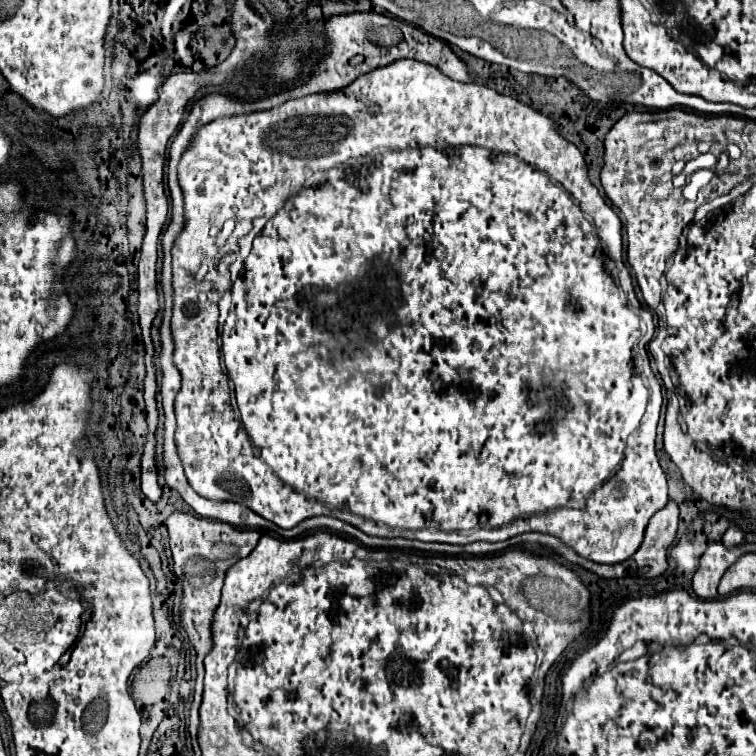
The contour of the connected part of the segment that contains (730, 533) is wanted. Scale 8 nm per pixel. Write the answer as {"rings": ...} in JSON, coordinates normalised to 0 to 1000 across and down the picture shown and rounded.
{"rings":[[[967,696],[967,698],[959,704],[959,709],[956,709],[954,717],[956,717],[956,722],[970,725],[970,722],[978,722],[978,720],[985,717],[985,706],[983,706],[975,696]]]}

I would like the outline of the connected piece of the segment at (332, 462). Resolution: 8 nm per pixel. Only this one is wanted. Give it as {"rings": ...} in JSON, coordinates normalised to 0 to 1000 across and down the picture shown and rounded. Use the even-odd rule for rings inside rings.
{"rings":[[[530,77],[530,79],[520,79],[517,85],[501,87],[501,90],[491,93],[491,95],[485,95],[485,98],[478,98],[475,103],[470,103],[462,114],[451,116],[448,122],[411,124],[411,127],[401,127],[401,130],[393,130],[393,132],[380,132],[377,138],[372,138],[366,143],[358,143],[358,146],[348,146],[348,148],[329,148],[329,151],[284,156],[282,161],[266,167],[253,180],[250,196],[242,201],[239,214],[234,220],[234,230],[237,230],[237,246],[242,251],[245,299],[237,307],[237,312],[231,315],[231,323],[226,328],[226,339],[229,339],[229,368],[226,368],[226,373],[229,373],[229,421],[226,421],[226,444],[229,444],[229,452],[231,452],[229,481],[231,481],[231,487],[239,495],[239,513],[237,513],[234,524],[231,524],[231,553],[234,553],[231,587],[234,587],[234,598],[237,598],[245,630],[247,630],[247,635],[255,643],[258,651],[263,651],[266,656],[279,659],[279,661],[319,664],[327,672],[332,672],[335,677],[340,677],[343,683],[348,683],[351,688],[366,693],[369,698],[388,698],[398,688],[406,688],[409,683],[430,680],[430,683],[451,685],[451,688],[462,690],[462,693],[489,709],[505,712],[552,712],[552,714],[562,714],[562,717],[618,720],[618,717],[628,717],[628,714],[644,714],[644,717],[671,714],[671,712],[676,712],[681,706],[692,706],[692,704],[724,704],[724,706],[731,706],[731,709],[747,714],[747,720],[753,720],[766,735],[779,738],[784,743],[795,743],[795,746],[819,746],[819,743],[827,743],[829,738],[835,738],[843,730],[843,725],[851,717],[851,706],[853,706],[858,685],[869,675],[880,672],[880,667],[885,664],[885,656],[882,656],[882,630],[880,630],[877,619],[872,616],[872,606],[869,606],[866,591],[868,567],[877,528],[876,509],[862,492],[856,463],[856,455],[864,448],[866,442],[864,417],[841,394],[832,357],[829,357],[829,352],[825,349],[823,340],[821,291],[816,288],[811,275],[795,262],[792,251],[779,241],[776,217],[774,217],[774,209],[771,209],[769,198],[758,188],[747,185],[739,177],[734,161],[726,153],[721,153],[718,148],[713,148],[713,146],[708,146],[708,143],[702,143],[702,140],[697,140],[697,138],[692,138],[692,135],[687,135],[687,132],[681,132],[676,127],[660,124],[660,122],[655,122],[647,114],[602,108],[602,106],[591,103],[589,98],[583,98],[578,90],[573,90],[567,85],[557,85],[552,79]],[[493,265],[501,267],[501,272],[504,272],[501,280],[493,272],[485,272]],[[308,528],[312,529],[317,548],[316,554],[310,545]],[[766,661],[769,664],[774,661],[774,669],[769,675],[766,672],[750,672],[753,664],[766,664]]]}

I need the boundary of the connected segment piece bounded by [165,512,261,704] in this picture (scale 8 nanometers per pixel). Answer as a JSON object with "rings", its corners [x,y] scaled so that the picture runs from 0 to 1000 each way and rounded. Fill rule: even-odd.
{"rings":[[[229,677],[218,696],[224,701],[226,733],[229,739],[229,758],[241,769],[242,791],[239,791],[239,828],[247,836],[250,849],[261,862],[261,902],[258,902],[255,926],[266,931],[271,885],[269,870],[279,857],[279,817],[292,791],[295,765],[303,749],[316,743],[319,738],[329,735],[340,722],[345,706],[340,701],[321,701],[311,698],[298,690],[271,688],[245,677]]]}

